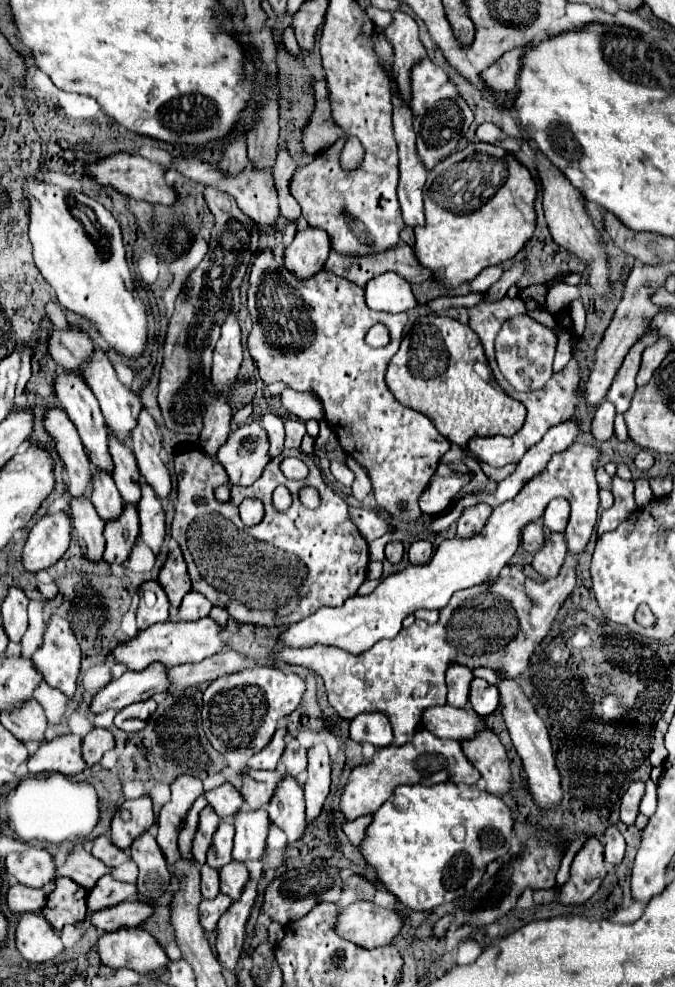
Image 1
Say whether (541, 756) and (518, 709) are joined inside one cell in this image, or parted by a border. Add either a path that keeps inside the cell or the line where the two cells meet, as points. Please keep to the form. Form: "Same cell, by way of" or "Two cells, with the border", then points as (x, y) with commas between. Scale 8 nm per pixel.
Same cell, by way of (534, 753)

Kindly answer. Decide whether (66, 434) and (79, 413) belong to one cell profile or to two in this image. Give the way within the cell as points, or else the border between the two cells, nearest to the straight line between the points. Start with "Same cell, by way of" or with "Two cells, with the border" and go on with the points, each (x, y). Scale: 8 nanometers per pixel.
Two cells, with the border (61, 407), (76, 426), (79, 436), (85, 445), (88, 457), (92, 461), (92, 465)

